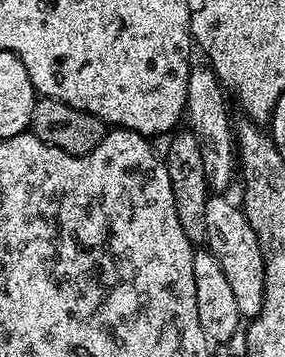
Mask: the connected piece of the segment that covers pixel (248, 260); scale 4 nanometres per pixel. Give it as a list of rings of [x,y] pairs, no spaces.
[[[211,196],[207,200],[205,207],[207,208],[207,228],[205,229],[207,249],[213,254],[215,260],[219,262],[219,266],[223,268],[223,273],[231,286],[232,295],[235,296],[242,319],[251,320],[255,316],[259,316],[259,312],[263,308],[263,280],[265,279],[265,273],[263,272],[263,252],[261,251],[259,240],[247,220],[244,209],[238,203],[236,206],[235,203],[228,202],[225,196]]]

